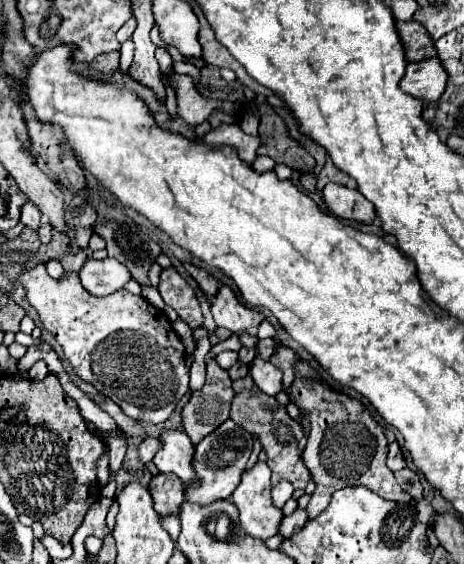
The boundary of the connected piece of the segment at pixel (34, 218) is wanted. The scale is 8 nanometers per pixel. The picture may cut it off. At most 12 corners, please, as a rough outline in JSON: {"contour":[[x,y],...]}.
{"contour":[[31,201],[25,203],[21,223],[41,227],[41,213]]}

